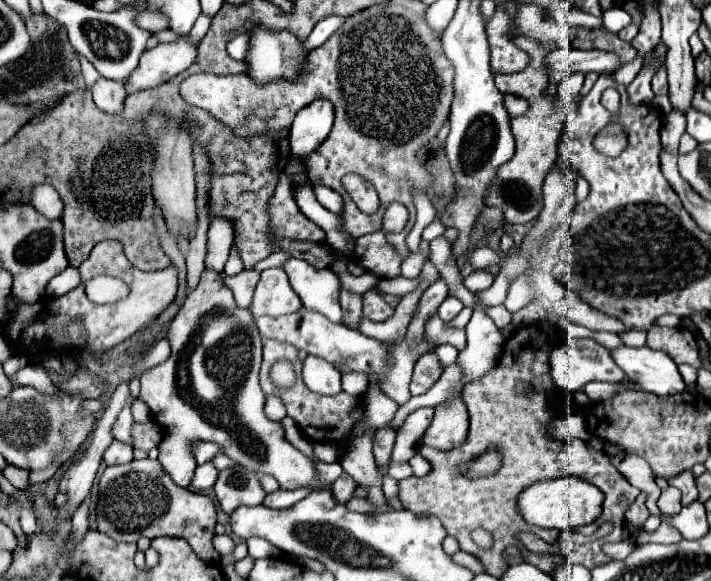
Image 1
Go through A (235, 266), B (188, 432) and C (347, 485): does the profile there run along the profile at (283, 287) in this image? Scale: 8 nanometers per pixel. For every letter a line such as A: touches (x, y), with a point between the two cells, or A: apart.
A: apart
B: touches (250, 313)
C: apart

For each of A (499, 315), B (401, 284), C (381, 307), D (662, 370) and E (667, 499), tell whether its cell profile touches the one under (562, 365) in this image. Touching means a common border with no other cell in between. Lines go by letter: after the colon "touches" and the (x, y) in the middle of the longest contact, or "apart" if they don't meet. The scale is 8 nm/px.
A: apart
B: apart
C: apart
D: touches (617, 364)
E: apart

